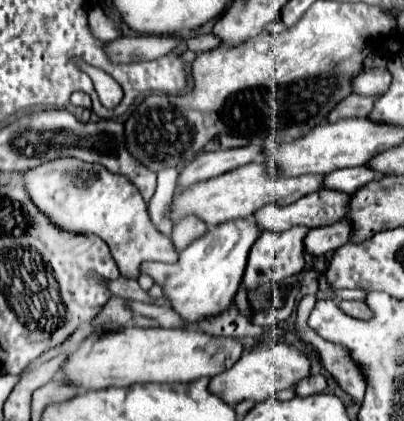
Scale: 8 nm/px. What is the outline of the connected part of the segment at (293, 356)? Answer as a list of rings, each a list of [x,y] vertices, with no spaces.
[[[276,343],[270,347],[258,347],[250,353],[244,353],[230,369],[218,373],[218,377],[212,377],[208,389],[216,397],[224,399],[224,403],[228,405],[236,405],[244,399],[254,399],[256,403],[262,403],[274,397],[278,391],[292,387],[306,375],[310,375],[310,359],[306,351],[288,343]]]

